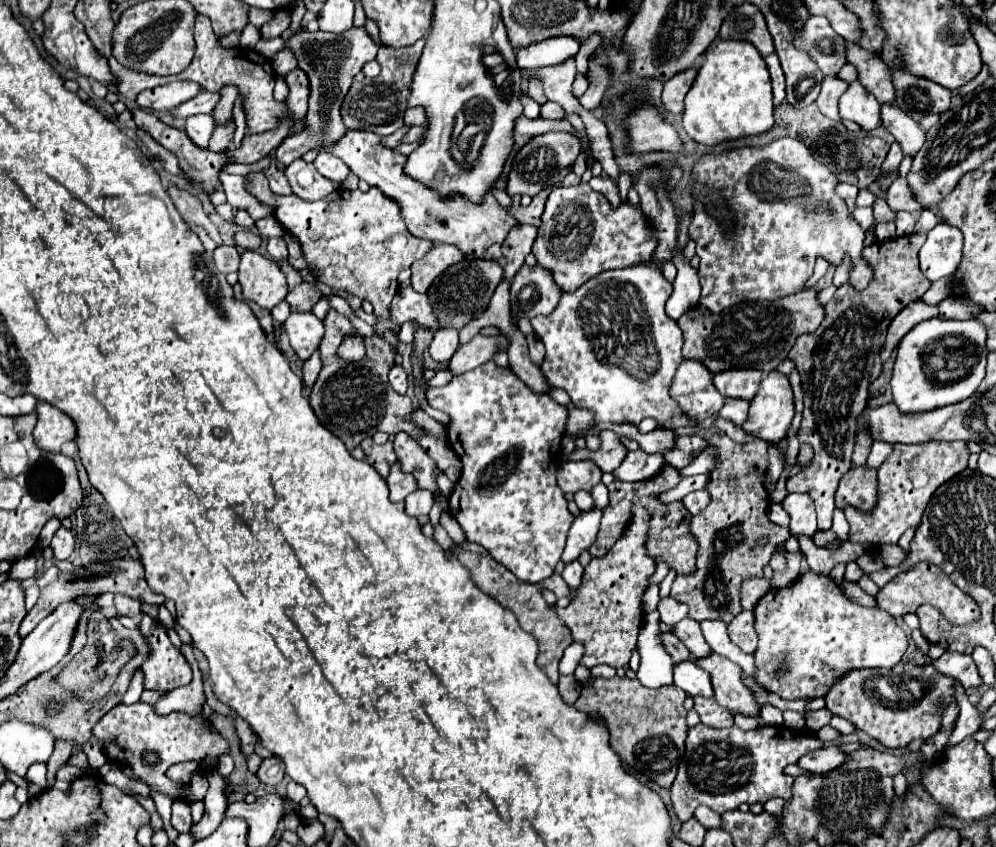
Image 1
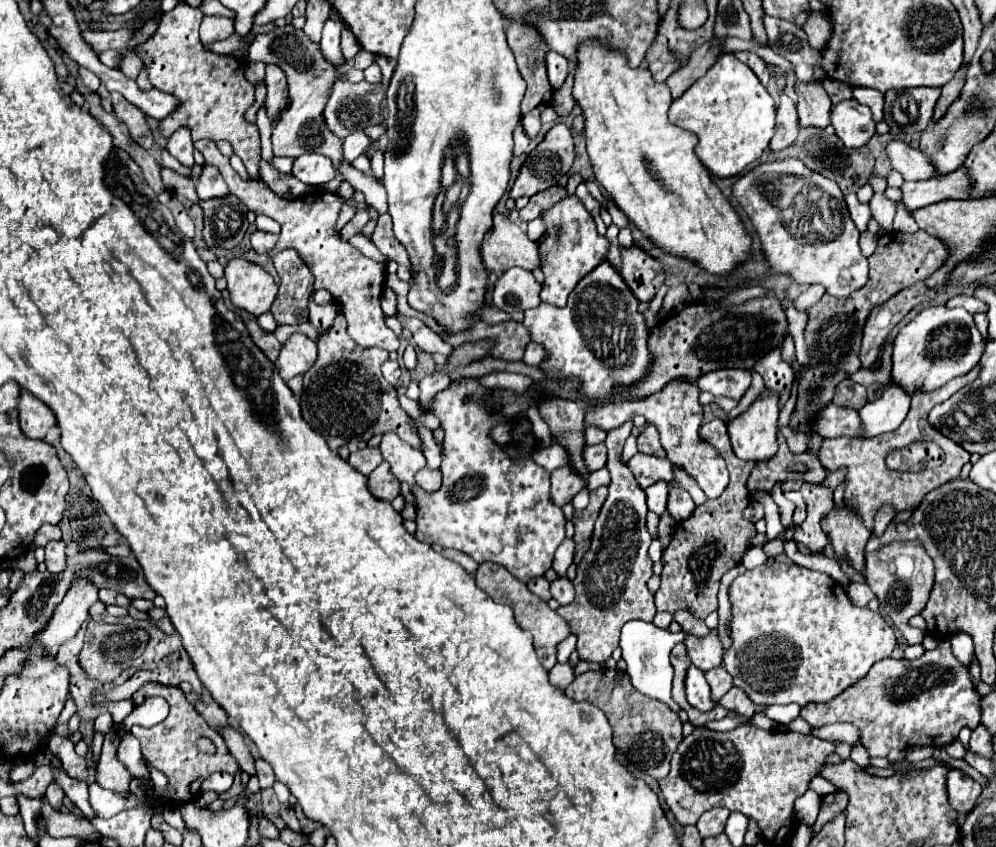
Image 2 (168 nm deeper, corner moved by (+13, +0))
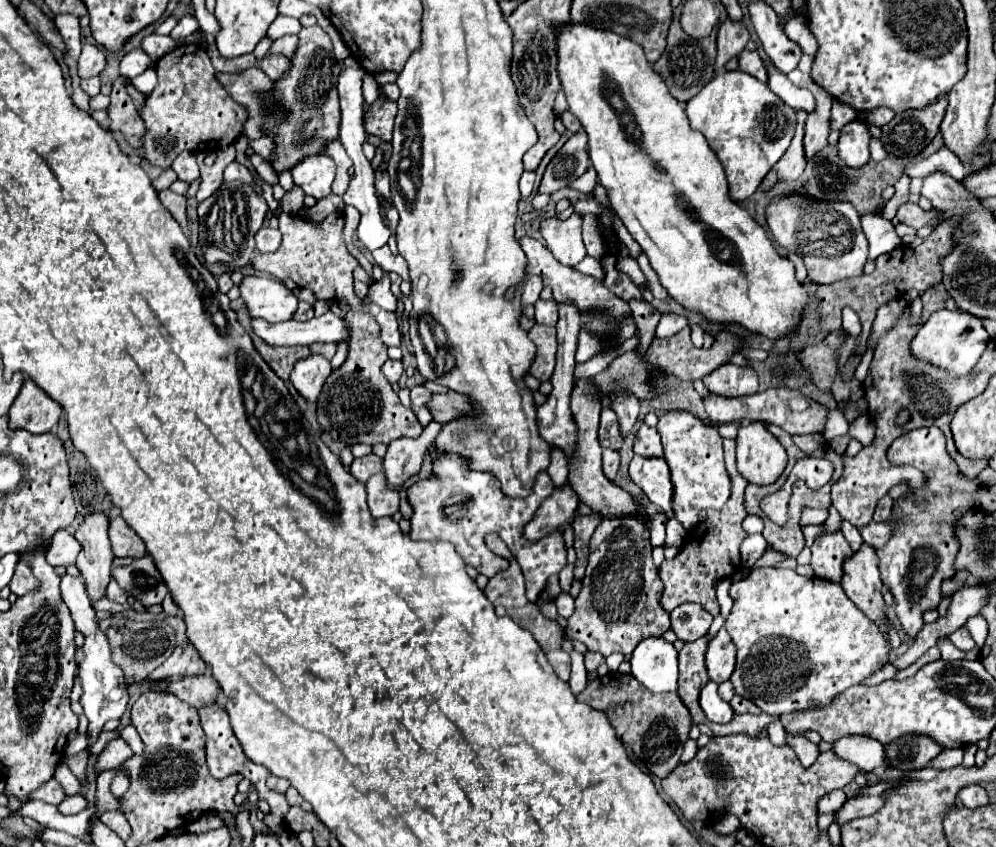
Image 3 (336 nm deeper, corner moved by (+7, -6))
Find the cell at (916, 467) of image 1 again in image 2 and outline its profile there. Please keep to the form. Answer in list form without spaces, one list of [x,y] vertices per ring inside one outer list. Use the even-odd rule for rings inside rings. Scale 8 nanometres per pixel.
[[[978,366],[972,372],[968,372],[966,376],[960,376],[956,380],[948,382],[944,388],[940,388],[936,392],[916,394],[912,398],[912,408],[910,408],[910,414],[908,414],[906,422],[902,422],[902,426],[898,430],[890,432],[890,434],[880,434],[880,436],[874,436],[874,438],[832,438],[832,440],[824,440],[822,450],[820,450],[820,462],[822,462],[822,466],[828,466],[828,470],[834,470],[836,466],[846,466],[848,468],[846,480],[850,480],[850,482],[846,486],[844,498],[846,498],[846,502],[850,506],[856,508],[858,514],[862,514],[864,526],[868,530],[872,530],[874,516],[880,512],[880,508],[894,506],[896,512],[914,510],[920,504],[920,500],[924,498],[926,492],[930,492],[930,490],[946,484],[946,482],[950,482],[952,478],[958,478],[960,476],[960,468],[970,460],[970,452],[962,450],[960,444],[956,444],[954,440],[948,440],[946,436],[942,436],[940,432],[936,432],[928,424],[926,416],[928,416],[928,412],[936,404],[940,404],[946,398],[950,398],[964,384],[970,384],[976,376],[978,376]],[[918,440],[922,440],[922,444],[928,444],[928,442],[938,444],[944,450],[944,454],[946,454],[944,464],[940,464],[934,470],[922,470],[922,472],[898,472],[898,470],[890,470],[886,466],[886,456],[892,450],[906,448],[906,446],[910,446],[912,442],[918,442]]]

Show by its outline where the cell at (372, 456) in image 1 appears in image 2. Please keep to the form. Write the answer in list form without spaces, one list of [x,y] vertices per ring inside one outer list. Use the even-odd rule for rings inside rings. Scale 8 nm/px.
[[[366,446],[362,450],[356,450],[350,454],[348,462],[358,468],[358,472],[362,472],[364,476],[368,476],[378,464],[382,464],[382,454],[378,448],[372,448],[372,446]]]

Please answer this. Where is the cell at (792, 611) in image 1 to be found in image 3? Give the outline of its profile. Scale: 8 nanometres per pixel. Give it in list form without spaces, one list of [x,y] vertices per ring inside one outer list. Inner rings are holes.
[[[754,568],[744,580],[736,582],[730,586],[730,598],[734,600],[732,612],[728,616],[728,626],[724,624],[724,628],[728,628],[728,634],[738,650],[738,660],[736,660],[736,670],[732,674],[732,684],[738,696],[752,700],[758,708],[762,708],[762,712],[766,714],[774,714],[774,716],[782,716],[794,710],[806,710],[806,708],[822,708],[828,706],[838,694],[842,694],[846,688],[860,684],[866,676],[870,676],[872,672],[876,672],[878,668],[882,668],[884,664],[888,664],[888,652],[890,652],[890,644],[886,642],[886,638],[882,636],[882,632],[878,630],[878,626],[874,622],[870,622],[870,618],[866,618],[856,606],[852,606],[852,602],[848,600],[848,596],[844,594],[840,584],[828,582],[824,578],[812,576],[812,578],[804,578],[800,574],[796,574],[794,570],[784,570],[784,568]]]

